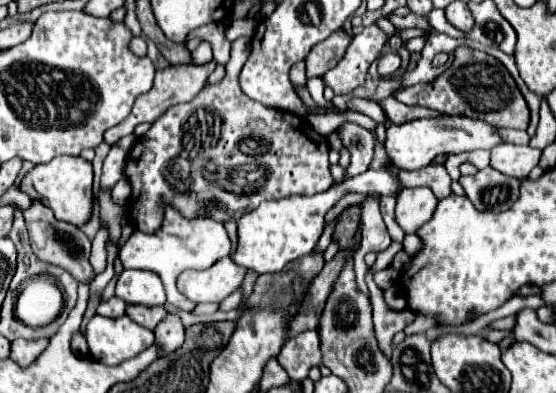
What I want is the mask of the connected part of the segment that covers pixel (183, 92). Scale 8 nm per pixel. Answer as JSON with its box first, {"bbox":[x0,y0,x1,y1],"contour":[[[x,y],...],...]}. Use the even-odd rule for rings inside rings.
{"bbox":[105,61,215,143],"contour":[[[209,61],[205,65],[169,65],[167,69],[157,71],[153,87],[145,95],[137,97],[135,107],[133,107],[131,115],[125,121],[121,121],[117,127],[111,127],[109,131],[105,131],[105,141],[107,143],[115,143],[119,137],[133,133],[135,125],[145,123],[145,121],[147,123],[155,123],[169,107],[173,107],[177,103],[183,103],[183,101],[191,101],[207,85],[207,79],[213,73],[213,69],[215,69],[215,61]]]}

